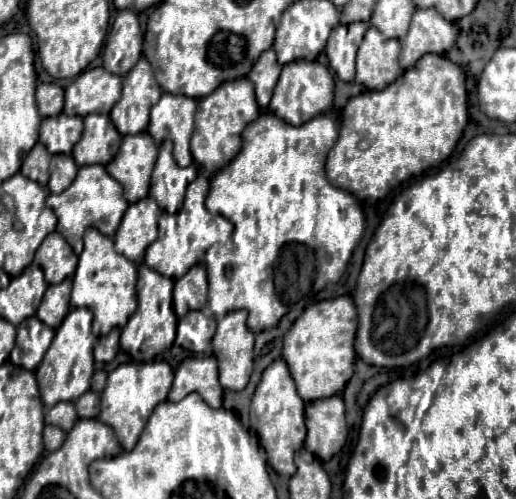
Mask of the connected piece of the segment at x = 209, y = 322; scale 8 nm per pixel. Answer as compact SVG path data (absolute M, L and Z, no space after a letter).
M193 310L179 320L175 344L189 352L205 352L211 346L215 328L217 322L213 316L205 314L203 310Z

